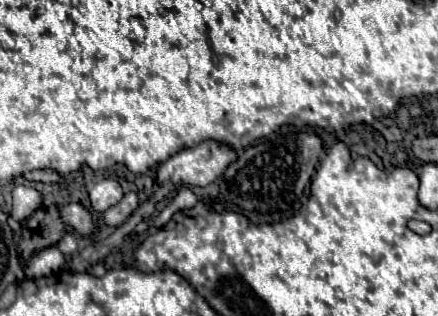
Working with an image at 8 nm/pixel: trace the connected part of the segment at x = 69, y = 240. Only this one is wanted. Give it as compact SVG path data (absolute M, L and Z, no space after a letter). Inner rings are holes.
M69 233L69 235L65 235L59 243L57 243L57 249L63 253L63 255L71 255L71 253L75 253L77 251L77 241L75 241L75 237Z

